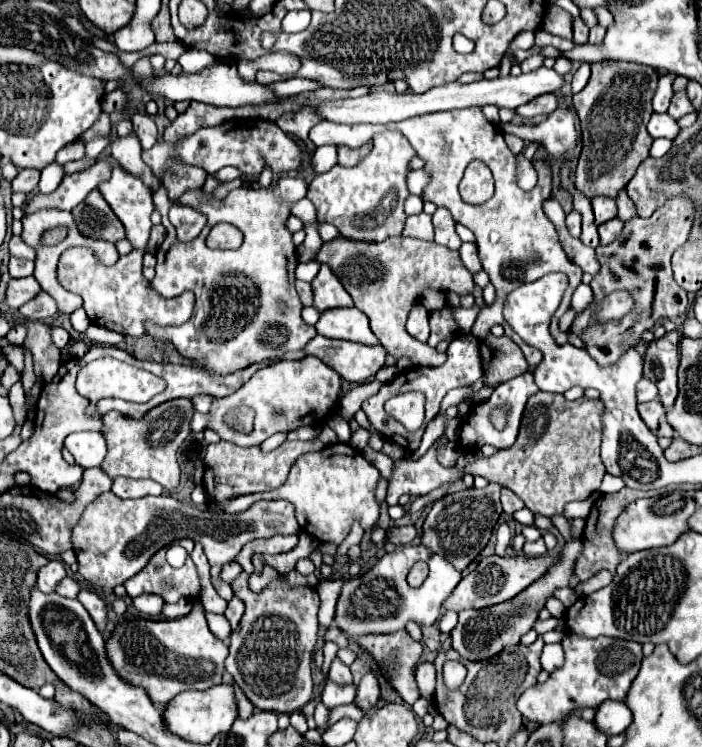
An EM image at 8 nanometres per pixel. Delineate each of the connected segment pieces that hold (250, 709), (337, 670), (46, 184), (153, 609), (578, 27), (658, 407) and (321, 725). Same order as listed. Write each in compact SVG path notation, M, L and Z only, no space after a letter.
M234 685L236 689L236 699L238 699L238 713L240 713L240 719L248 719L252 713L254 713L254 705L240 693L240 689Z
M334 657L332 665L330 665L328 677L330 677L332 681L336 681L336 683L350 683L350 681L352 681L352 673L350 673L348 665L344 665L344 663L340 661L340 657Z
M56 163L48 165L40 175L40 183L38 183L40 193L52 193L60 185L62 177L64 177L64 167L62 165L56 165Z
M142 593L140 597L134 597L134 599L132 599L132 605L134 605L134 609L136 609L138 613L144 613L144 615L148 615L148 617L154 617L154 615L160 613L164 601L162 601L160 597L156 597L156 595Z
M580 17L574 19L574 43L582 43L588 41L588 27L584 25L584 21Z
M654 399L654 401L650 401L650 403L640 403L640 405L638 405L638 411L640 411L640 417L644 419L644 423L646 423L652 431L658 429L660 419L666 415L666 409L662 407L662 403L660 403L658 399Z
M318 703L318 705L316 705L314 719L316 719L318 729L320 729L320 731L326 731L326 729L328 729L328 719L330 719L330 709L328 709L324 703Z

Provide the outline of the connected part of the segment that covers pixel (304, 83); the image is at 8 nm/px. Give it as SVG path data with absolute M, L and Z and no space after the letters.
M290 77L282 83L272 83L272 89L276 89L276 93L288 93L288 95L298 95L304 91L318 91L324 85L318 81L308 81L308 79L300 79L300 77Z

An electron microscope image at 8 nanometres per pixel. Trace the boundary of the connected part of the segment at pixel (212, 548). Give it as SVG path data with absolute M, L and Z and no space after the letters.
M112 491L102 493L96 501L92 501L84 517L88 521L98 519L98 529L72 529L72 549L78 559L78 573L98 587L116 587L130 579L134 573L144 569L150 557L166 543L188 537L200 541L204 553L212 565L212 583L220 597L226 601L232 599L232 587L220 579L222 565L230 563L248 541L260 537L288 535L298 533L300 525L296 521L296 509L284 499L274 501L258 501L250 509L226 515L196 509L194 505L180 503L174 497L140 497L140 499L120 499Z

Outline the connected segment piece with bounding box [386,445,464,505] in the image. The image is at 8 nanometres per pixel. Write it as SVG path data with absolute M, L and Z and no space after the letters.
M436 445L428 449L428 453L416 461L404 457L396 459L392 467L392 477L388 481L388 505L398 505L400 495L404 493L428 493L440 487L446 481L462 477L456 467L440 467L436 461Z

